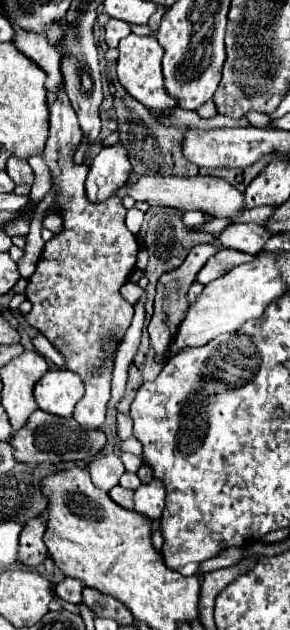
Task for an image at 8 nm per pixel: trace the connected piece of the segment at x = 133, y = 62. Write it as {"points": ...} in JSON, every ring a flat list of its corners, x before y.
{"points":[[130,33,128,37,124,37,118,45,118,51,120,51,120,57,118,57,118,63,116,63,116,73,118,73,118,81,120,85,134,97,138,99,140,103,144,103,152,113,162,113,164,109,170,109,170,107,176,107,176,101,166,93,164,89,164,81,162,81,162,53,164,49,158,45,158,39,156,35,146,35,146,37,140,37,140,35,134,35]]}

